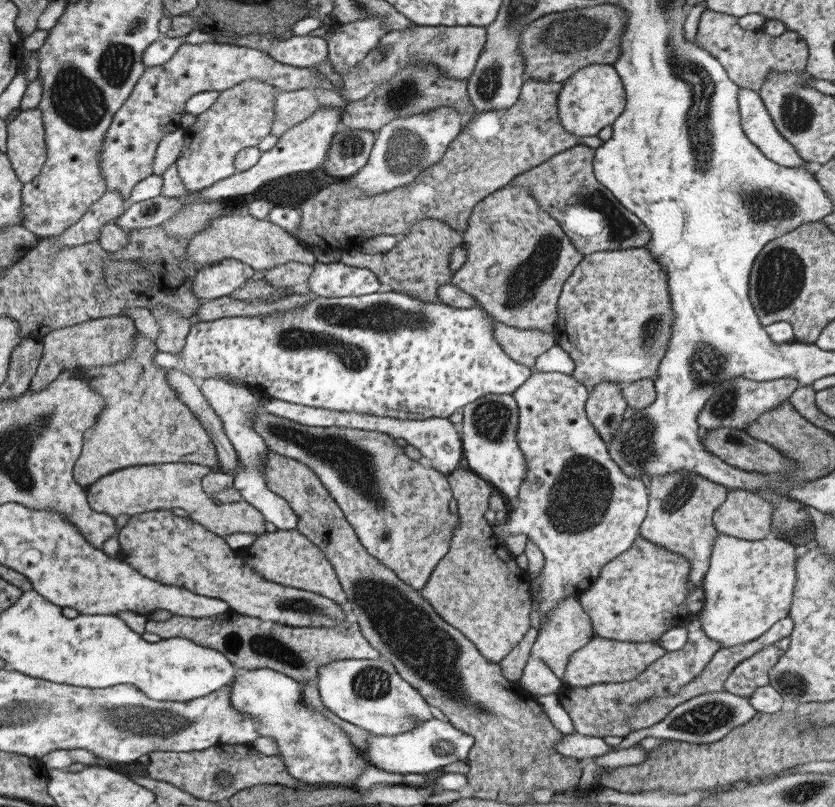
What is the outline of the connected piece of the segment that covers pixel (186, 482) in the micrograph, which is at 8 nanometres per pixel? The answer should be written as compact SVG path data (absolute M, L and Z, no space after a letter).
M183 462L131 466L98 478L84 488L84 494L91 510L112 517L121 514L131 516L157 509L183 508L189 519L220 537L235 532L256 535L266 532L263 515L247 502L222 503L217 506L209 500L200 484L209 472L211 469L205 466Z

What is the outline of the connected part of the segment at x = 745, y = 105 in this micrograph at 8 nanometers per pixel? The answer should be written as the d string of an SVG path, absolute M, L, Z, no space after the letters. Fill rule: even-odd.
M739 88L737 95L743 134L765 155L765 158L789 168L813 166L799 158L787 139L776 131L769 113L755 91Z

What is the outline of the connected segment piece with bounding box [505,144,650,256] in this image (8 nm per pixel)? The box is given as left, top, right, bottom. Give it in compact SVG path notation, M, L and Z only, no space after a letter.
M577 144L514 176L505 185L529 189L538 205L547 211L555 222L557 222L557 216L561 216L559 212L567 212L567 208L589 208L591 212L595 212L601 218L601 222L599 222L601 230L593 236L591 234L581 236L577 230L573 232L573 228L577 228L577 226L565 228L563 224L557 223L559 228L563 228L562 231L567 235L567 238L575 245L577 252L583 256L597 251L643 247L649 242L650 232L632 212L621 206L618 200L600 182L597 182L593 174L593 157L594 148Z

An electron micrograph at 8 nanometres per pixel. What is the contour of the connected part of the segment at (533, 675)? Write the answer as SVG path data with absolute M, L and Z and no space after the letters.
M530 654L524 662L523 674L517 683L528 693L536 694L536 696L554 694L557 689L561 688L561 680L545 666L544 662Z

